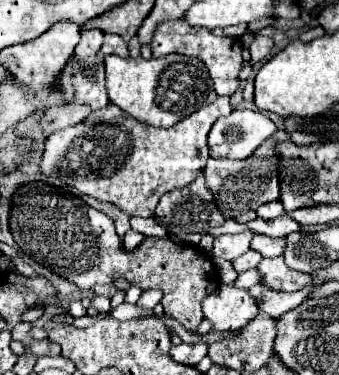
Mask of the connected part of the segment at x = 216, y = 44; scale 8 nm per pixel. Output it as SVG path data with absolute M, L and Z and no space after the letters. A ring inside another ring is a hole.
M182 20L158 24L154 38L152 38L152 56L166 56L166 54L172 54L172 52L200 58L208 66L208 72L212 76L214 90L218 92L218 96L232 96L238 90L238 86L240 86L238 74L244 66L242 42L238 38L218 38L210 30L192 28L190 24L184 24Z

